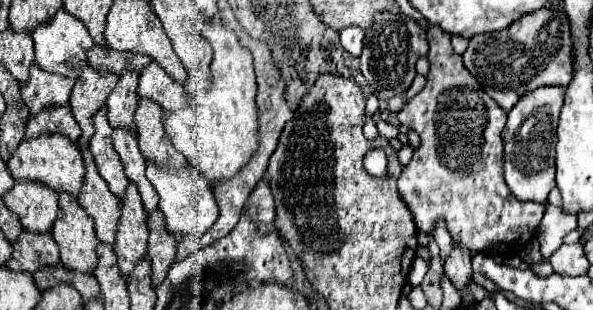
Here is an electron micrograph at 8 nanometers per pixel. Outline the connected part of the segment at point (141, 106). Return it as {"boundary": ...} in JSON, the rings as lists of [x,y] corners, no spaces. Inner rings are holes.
{"boundary":[[[140,98],[134,112],[134,122],[138,128],[138,148],[146,160],[158,162],[160,166],[186,166],[186,158],[172,146],[164,134],[162,126],[162,108],[156,106],[150,98]]]}

